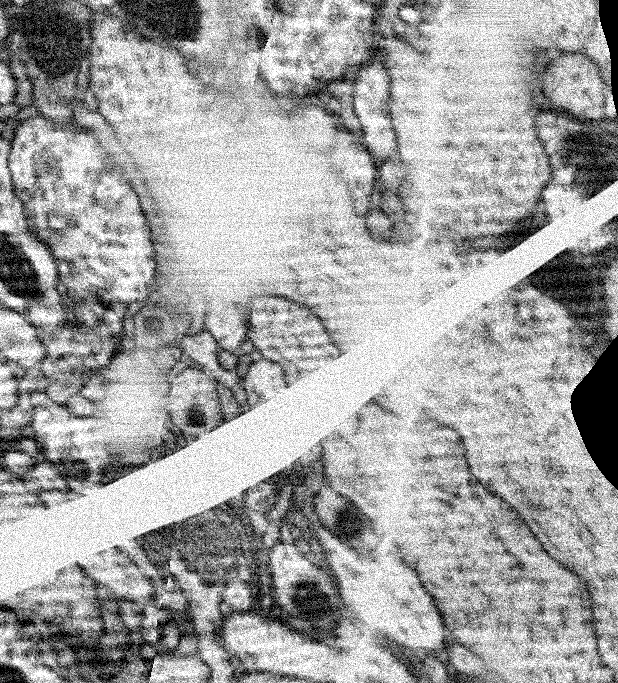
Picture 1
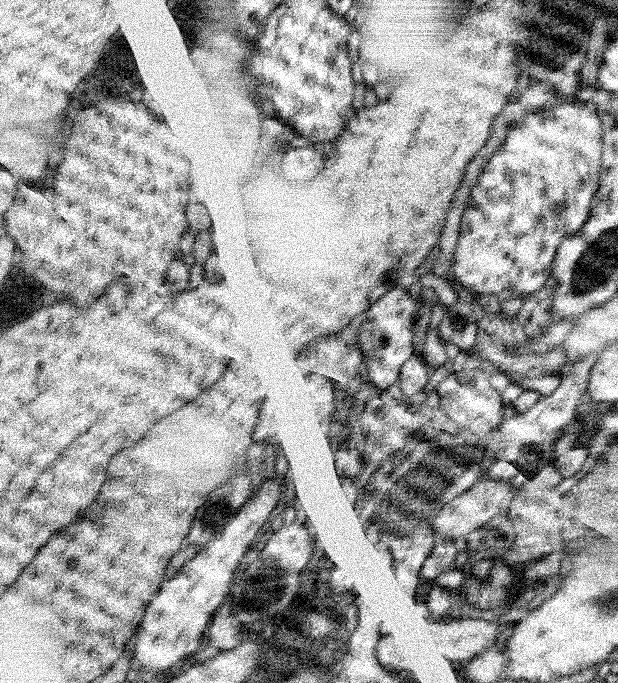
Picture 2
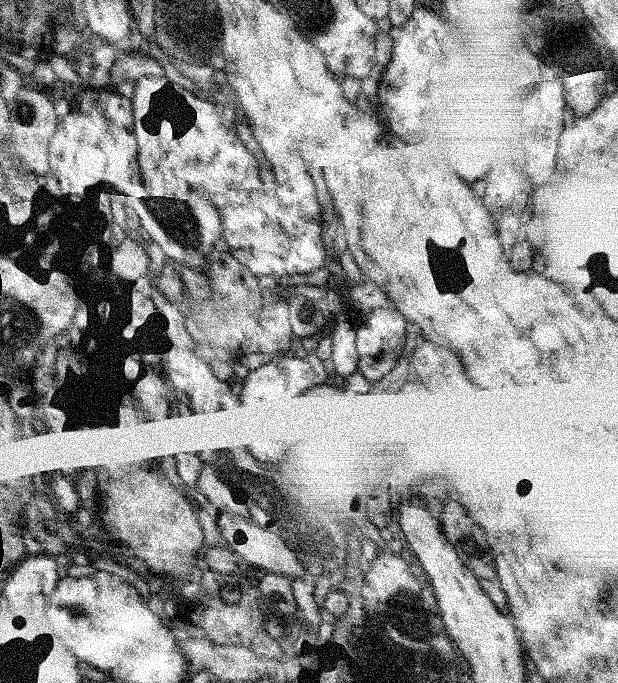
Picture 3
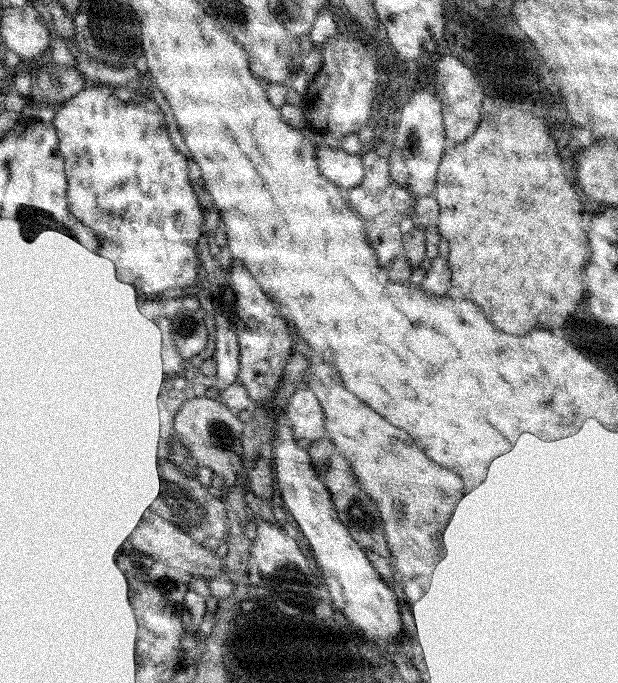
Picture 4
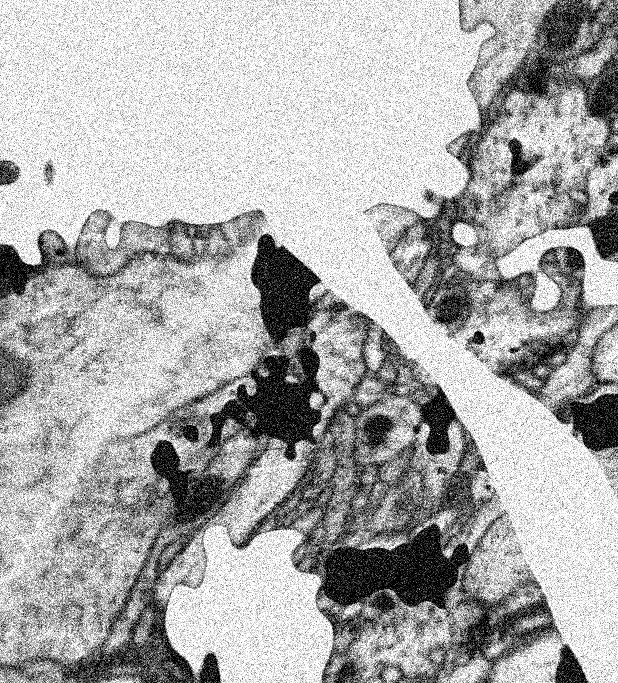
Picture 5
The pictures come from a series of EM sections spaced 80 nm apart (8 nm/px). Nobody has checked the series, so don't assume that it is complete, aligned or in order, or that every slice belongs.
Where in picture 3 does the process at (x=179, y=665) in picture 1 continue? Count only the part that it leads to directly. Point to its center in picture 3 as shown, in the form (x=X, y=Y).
(x=225, y=662)

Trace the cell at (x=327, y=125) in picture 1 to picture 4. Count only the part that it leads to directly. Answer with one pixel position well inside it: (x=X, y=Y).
(x=346, y=169)

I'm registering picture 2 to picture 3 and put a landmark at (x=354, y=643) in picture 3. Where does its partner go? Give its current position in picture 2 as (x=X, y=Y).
(x=322, y=618)

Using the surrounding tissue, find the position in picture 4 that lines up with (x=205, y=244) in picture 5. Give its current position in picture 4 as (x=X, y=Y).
(x=405, y=279)

